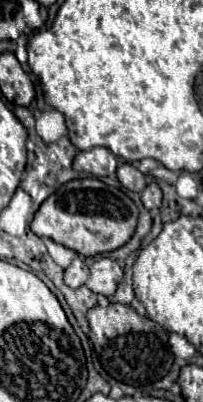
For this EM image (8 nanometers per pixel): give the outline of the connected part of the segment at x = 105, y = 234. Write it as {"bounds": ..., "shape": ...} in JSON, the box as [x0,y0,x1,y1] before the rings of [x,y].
{"bounds":[31,179,137,257],"shape":[[[75,179],[61,185],[35,211],[31,231],[39,237],[49,237],[83,257],[109,253],[125,245],[137,227],[137,205],[117,187],[109,187],[101,179]]]}

